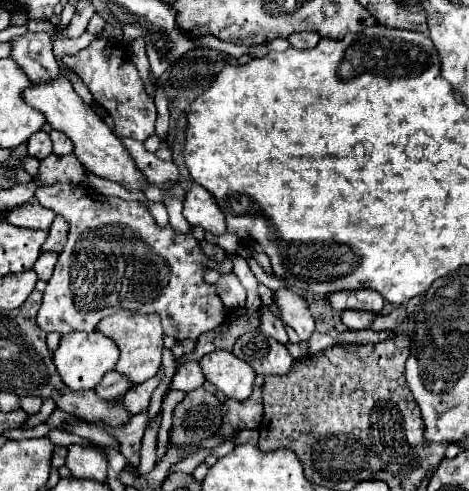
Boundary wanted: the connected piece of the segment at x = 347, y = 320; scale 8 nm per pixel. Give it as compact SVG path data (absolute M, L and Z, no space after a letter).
M345 310L341 314L341 320L345 326L349 326L353 330L365 330L375 320L375 314L369 314L365 310Z

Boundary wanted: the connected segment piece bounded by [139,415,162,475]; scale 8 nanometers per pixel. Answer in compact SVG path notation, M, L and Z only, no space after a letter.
M161 415L154 418L145 428L140 450L140 475L149 473L156 465L156 449L161 419Z

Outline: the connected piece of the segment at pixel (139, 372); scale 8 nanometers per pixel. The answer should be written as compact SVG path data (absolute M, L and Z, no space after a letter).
M119 310L117 314L111 314L103 318L97 326L99 332L109 336L121 350L119 362L115 366L117 372L125 374L133 384L141 384L147 378L155 376L161 366L161 350L163 350L163 328L161 318L157 314L133 314L131 310Z

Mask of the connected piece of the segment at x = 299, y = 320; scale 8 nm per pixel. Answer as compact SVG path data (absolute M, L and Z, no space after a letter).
M281 288L275 292L275 304L281 312L283 324L291 326L297 332L299 340L309 340L315 330L315 322L313 322L307 300L291 292L289 288Z

